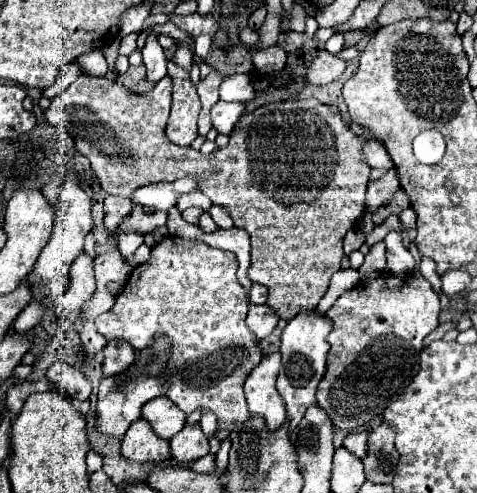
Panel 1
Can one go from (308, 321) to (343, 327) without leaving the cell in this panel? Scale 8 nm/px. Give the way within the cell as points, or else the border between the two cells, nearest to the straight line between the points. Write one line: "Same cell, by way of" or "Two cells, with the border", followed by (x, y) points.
Two cells, with the border (317, 404), (316, 393), (320, 381), (325, 375), (328, 355), (331, 349), (328, 335), (333, 327), (332, 320), (328, 319), (325, 314)

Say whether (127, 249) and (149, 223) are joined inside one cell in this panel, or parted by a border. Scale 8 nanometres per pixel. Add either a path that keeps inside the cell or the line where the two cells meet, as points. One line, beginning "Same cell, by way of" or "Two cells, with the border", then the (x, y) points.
Two cells, with the border (116, 241), (118, 240), (118, 237), (122, 233), (125, 233), (126, 231), (139, 231), (140, 233), (143, 233), (145, 235)

